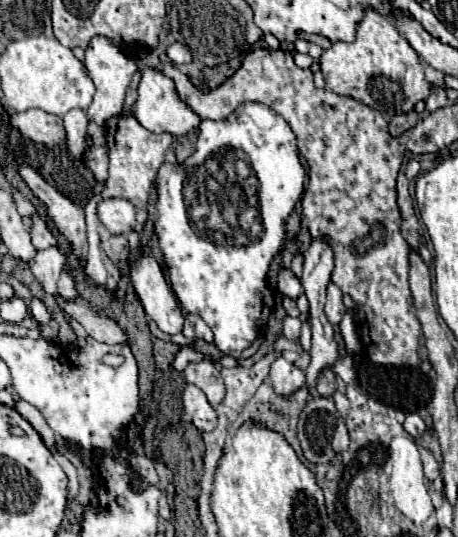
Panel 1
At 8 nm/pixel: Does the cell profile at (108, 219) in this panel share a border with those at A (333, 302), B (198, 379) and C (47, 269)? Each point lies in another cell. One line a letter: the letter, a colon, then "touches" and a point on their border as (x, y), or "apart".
A: apart
B: apart
C: apart

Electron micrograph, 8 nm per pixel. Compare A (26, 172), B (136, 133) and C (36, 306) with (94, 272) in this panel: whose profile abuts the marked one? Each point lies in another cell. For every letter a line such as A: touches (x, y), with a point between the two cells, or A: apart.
A: touches (86, 236)
B: touches (101, 190)
C: apart

